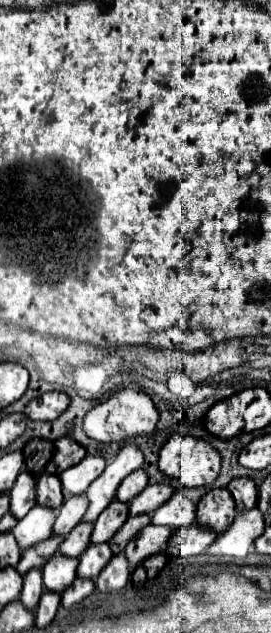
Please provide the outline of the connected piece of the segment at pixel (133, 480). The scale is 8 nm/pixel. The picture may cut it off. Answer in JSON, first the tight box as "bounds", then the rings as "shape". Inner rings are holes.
{"bounds":[116,470,148,504],"shape":[[[136,470],[136,472],[128,474],[128,476],[124,478],[124,482],[120,484],[118,494],[116,494],[116,500],[128,504],[128,502],[130,502],[136,494],[140,494],[146,486],[148,486],[148,476],[146,476],[146,472],[144,472],[144,470]]]}

